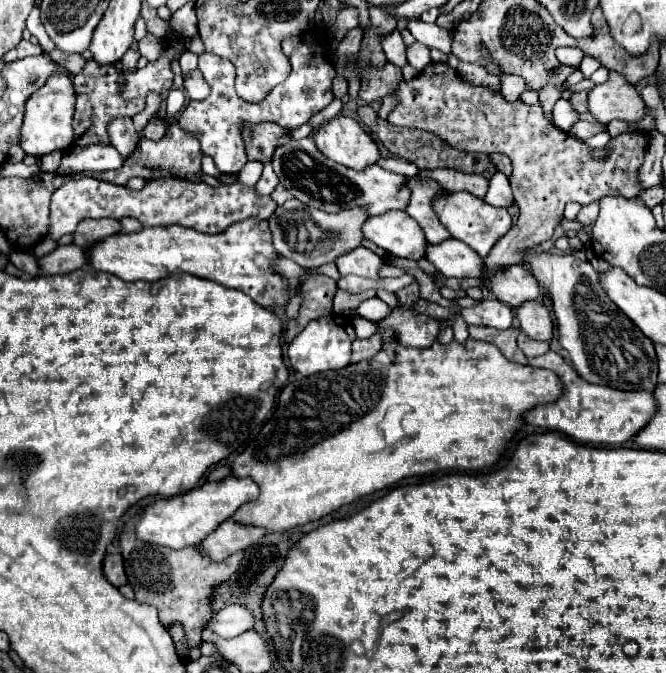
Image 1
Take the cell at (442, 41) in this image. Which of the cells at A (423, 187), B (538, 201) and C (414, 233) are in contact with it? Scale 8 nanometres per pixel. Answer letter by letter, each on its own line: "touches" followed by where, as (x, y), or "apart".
A: apart
B: touches (450, 65)
C: apart

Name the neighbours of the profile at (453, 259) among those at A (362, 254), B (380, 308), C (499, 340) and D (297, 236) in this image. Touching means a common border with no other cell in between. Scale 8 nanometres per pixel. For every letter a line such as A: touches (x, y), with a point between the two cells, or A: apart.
A: apart
B: apart
C: apart
D: apart

